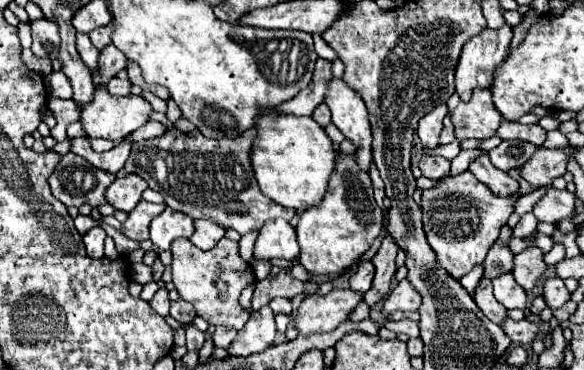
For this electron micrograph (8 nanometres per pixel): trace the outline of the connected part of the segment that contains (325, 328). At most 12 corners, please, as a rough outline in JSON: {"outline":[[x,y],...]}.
{"outline":[[335,288],[301,302],[301,334],[331,332],[363,294]]}

